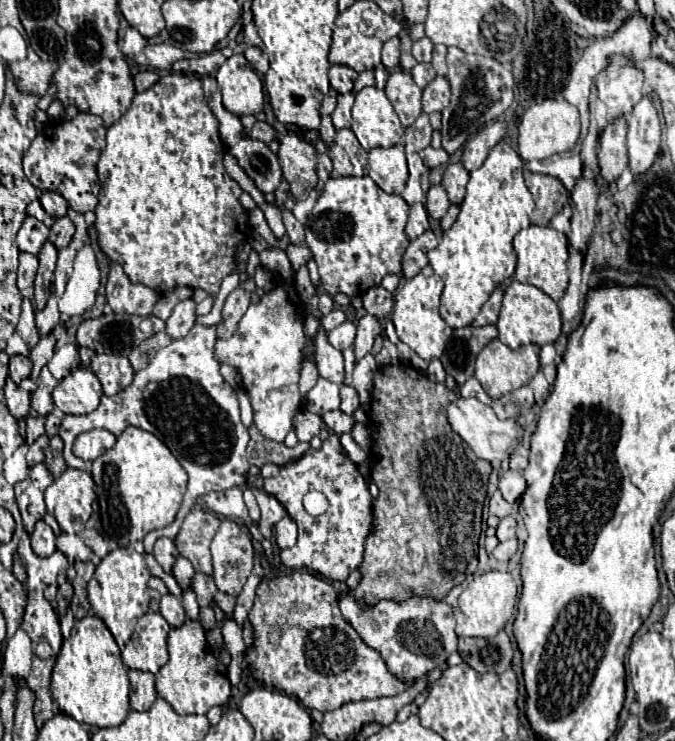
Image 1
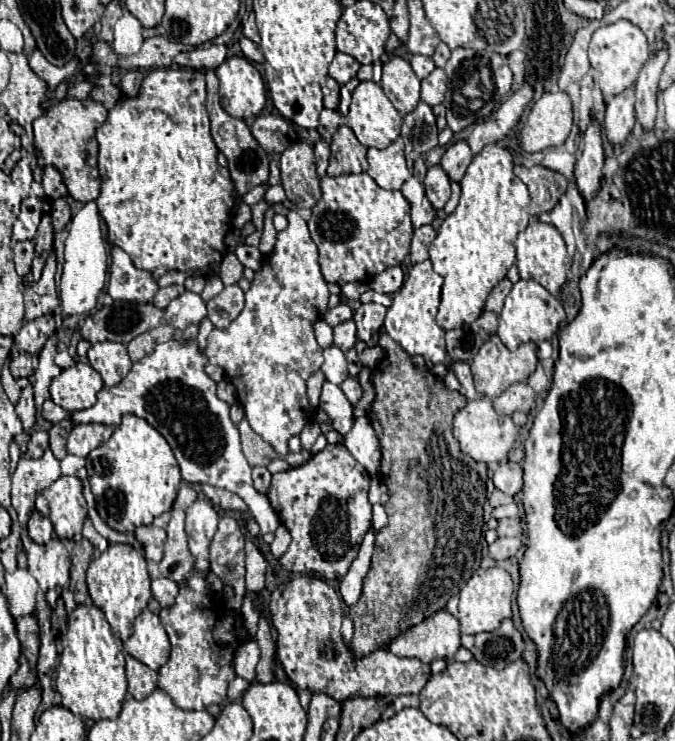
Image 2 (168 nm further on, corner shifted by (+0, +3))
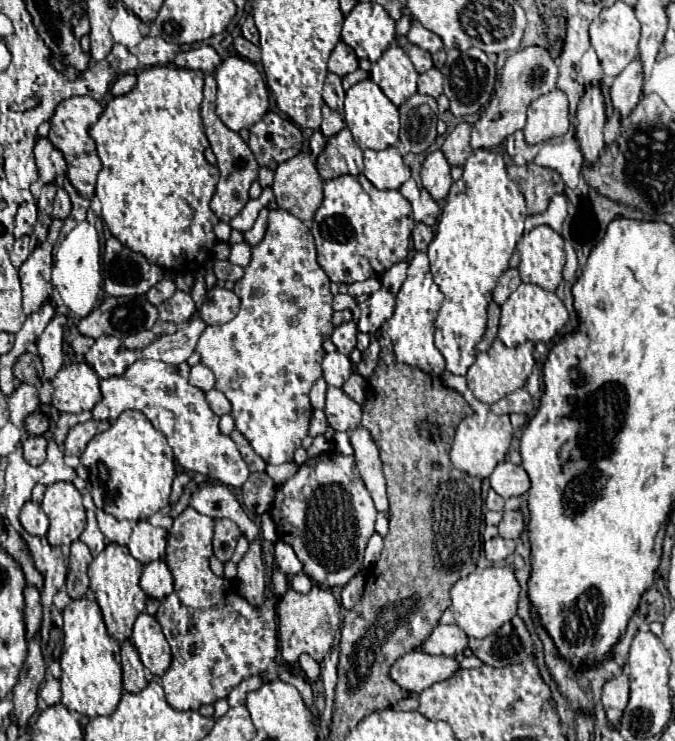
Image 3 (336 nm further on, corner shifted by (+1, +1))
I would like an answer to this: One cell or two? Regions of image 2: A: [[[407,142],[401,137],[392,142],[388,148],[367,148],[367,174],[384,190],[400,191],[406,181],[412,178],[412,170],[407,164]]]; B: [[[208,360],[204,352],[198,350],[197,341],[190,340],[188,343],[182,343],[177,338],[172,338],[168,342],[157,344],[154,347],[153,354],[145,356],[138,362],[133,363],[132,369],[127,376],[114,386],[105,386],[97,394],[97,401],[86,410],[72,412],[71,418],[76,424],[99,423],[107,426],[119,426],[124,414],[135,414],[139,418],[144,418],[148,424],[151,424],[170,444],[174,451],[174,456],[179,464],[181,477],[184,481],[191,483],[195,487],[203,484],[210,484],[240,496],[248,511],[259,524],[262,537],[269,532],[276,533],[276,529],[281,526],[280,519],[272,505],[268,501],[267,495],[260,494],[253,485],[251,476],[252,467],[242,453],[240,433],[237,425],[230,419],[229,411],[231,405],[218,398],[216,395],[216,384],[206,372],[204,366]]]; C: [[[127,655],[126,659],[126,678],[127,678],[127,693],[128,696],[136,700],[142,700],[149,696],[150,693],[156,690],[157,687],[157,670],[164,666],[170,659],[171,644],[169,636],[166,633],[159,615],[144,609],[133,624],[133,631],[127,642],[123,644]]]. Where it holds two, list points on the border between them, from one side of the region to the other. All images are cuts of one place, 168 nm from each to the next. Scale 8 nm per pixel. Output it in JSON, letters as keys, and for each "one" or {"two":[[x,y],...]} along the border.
{"A":"one","B":"one","C":{"two":[[127,654],[129,653],[156,671]]}}

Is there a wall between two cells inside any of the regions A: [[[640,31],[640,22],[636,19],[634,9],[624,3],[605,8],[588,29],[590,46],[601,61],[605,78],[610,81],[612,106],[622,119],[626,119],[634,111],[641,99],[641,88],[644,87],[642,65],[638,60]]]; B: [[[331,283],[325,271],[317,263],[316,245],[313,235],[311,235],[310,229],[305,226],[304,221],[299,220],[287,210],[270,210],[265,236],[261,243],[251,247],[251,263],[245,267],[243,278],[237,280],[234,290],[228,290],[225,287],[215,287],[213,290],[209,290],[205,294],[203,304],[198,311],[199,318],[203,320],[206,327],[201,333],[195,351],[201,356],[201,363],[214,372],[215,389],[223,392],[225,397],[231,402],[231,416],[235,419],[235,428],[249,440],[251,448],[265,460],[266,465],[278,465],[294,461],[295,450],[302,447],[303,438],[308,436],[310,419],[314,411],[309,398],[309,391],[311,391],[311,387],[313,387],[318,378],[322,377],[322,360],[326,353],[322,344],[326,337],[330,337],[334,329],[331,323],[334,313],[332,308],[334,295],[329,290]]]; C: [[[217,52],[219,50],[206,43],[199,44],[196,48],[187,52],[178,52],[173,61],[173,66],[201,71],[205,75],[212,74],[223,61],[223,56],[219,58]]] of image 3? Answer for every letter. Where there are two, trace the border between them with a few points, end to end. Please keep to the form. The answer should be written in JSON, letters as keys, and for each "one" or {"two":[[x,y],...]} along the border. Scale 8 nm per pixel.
{"A":{"two":[[637,59],[633,59],[610,81]]},"B":{"two":[[234,290],[239,299],[239,308],[236,314],[230,320],[219,325],[206,325]]},"C":"one"}

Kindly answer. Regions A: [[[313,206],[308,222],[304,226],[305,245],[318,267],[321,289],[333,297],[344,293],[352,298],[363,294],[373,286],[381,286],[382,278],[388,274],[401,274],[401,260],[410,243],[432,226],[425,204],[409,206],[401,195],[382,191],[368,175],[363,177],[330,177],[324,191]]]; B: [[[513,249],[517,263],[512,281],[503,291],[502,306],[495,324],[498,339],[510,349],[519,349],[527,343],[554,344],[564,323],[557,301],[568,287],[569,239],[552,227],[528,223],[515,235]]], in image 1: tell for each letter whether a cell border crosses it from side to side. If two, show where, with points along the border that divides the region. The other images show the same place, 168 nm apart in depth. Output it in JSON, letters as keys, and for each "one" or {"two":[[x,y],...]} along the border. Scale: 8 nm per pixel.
{"A":{"two":[[410,206],[404,228],[409,240]]},"B":{"two":[[513,278],[537,286],[556,301]]}}

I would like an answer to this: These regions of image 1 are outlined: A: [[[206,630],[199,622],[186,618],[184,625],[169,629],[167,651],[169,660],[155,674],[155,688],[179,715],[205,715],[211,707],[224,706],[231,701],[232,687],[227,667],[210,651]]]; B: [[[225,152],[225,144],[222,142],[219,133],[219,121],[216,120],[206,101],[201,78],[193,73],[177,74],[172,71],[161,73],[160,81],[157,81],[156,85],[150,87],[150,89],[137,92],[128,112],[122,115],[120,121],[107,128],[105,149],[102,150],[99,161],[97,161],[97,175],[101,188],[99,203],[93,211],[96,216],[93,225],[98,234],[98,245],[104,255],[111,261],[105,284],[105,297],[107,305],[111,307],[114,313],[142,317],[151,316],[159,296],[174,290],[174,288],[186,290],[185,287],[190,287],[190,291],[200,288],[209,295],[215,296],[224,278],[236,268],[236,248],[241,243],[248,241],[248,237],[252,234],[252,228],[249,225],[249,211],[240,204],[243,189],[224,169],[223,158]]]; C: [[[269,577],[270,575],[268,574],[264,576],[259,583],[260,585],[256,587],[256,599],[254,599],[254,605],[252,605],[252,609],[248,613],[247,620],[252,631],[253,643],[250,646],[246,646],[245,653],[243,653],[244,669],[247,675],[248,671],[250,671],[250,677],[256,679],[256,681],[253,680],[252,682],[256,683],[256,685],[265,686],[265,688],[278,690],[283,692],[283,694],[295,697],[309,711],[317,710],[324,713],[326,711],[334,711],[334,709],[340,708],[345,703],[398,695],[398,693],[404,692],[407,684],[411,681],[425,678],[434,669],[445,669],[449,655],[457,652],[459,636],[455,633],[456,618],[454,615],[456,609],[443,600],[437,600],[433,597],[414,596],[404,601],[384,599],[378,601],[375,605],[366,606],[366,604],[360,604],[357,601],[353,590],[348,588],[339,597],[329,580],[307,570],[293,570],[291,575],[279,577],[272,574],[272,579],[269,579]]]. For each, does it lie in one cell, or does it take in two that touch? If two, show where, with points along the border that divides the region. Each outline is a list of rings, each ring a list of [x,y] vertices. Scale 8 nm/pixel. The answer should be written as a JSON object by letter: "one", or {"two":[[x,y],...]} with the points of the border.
{"A":"one","B":{"two":[[111,262],[116,262],[131,281],[145,284],[159,295]]},"C":{"two":[[339,597],[338,608],[345,621],[379,654],[386,667],[406,684]]}}

